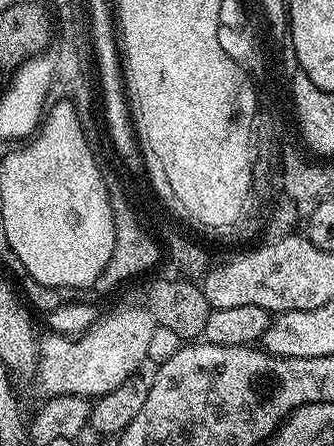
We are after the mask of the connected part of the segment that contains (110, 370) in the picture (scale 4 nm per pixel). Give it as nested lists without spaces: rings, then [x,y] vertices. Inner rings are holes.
[[[133,306],[130,310],[117,310],[114,314],[109,314],[96,321],[89,330],[80,336],[69,337],[65,334],[46,333],[46,338],[42,337],[37,344],[37,368],[35,371],[35,379],[37,378],[37,386],[42,390],[42,395],[54,398],[55,396],[79,396],[80,398],[87,398],[96,400],[102,398],[107,392],[111,392],[111,388],[119,388],[119,384],[123,384],[123,380],[134,377],[138,373],[137,370],[141,365],[146,365],[147,362],[147,347],[151,344],[151,332],[154,328],[154,321],[150,316],[148,309]]]

